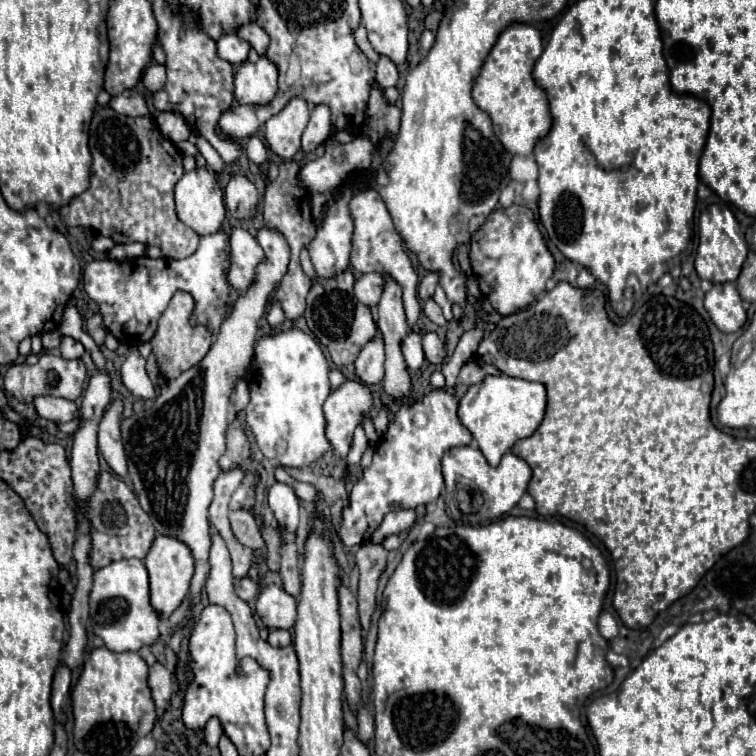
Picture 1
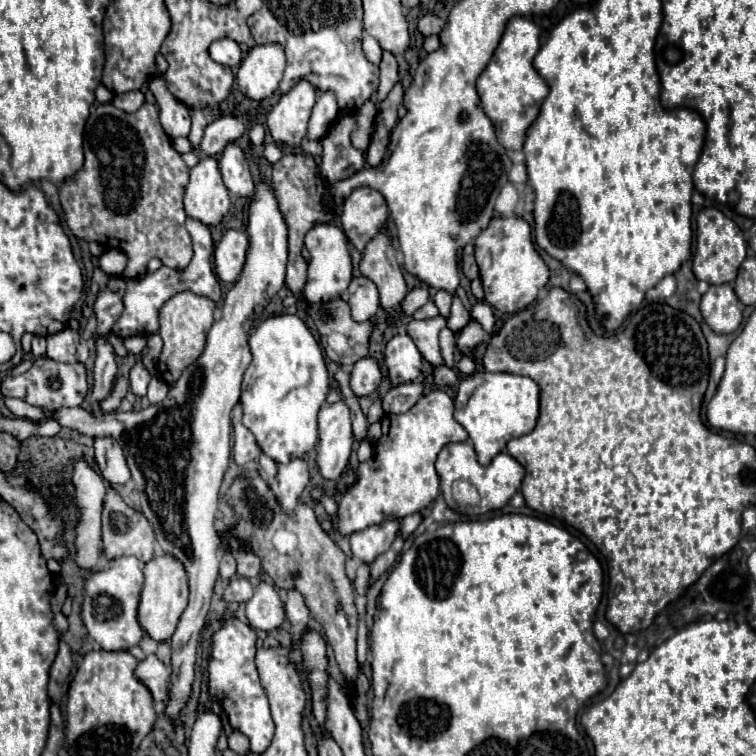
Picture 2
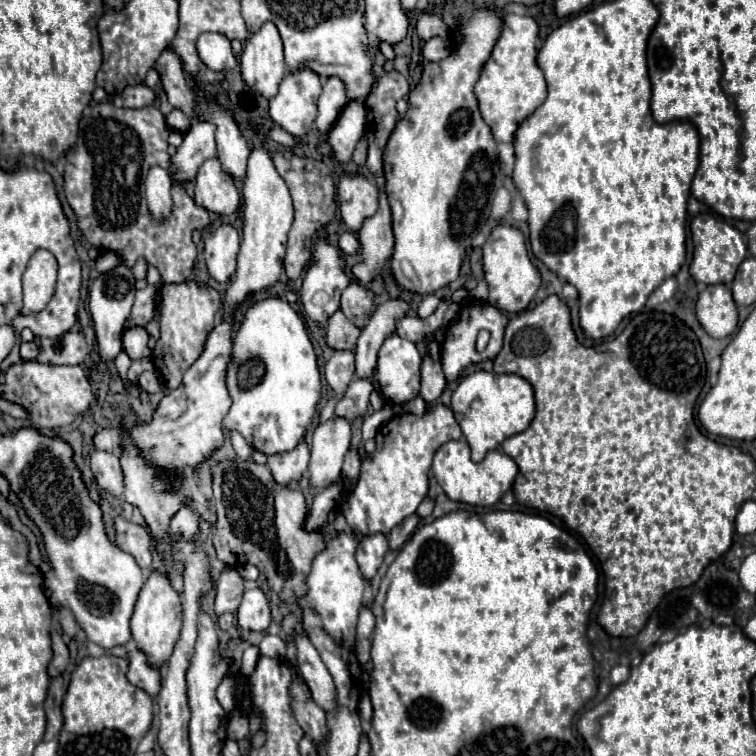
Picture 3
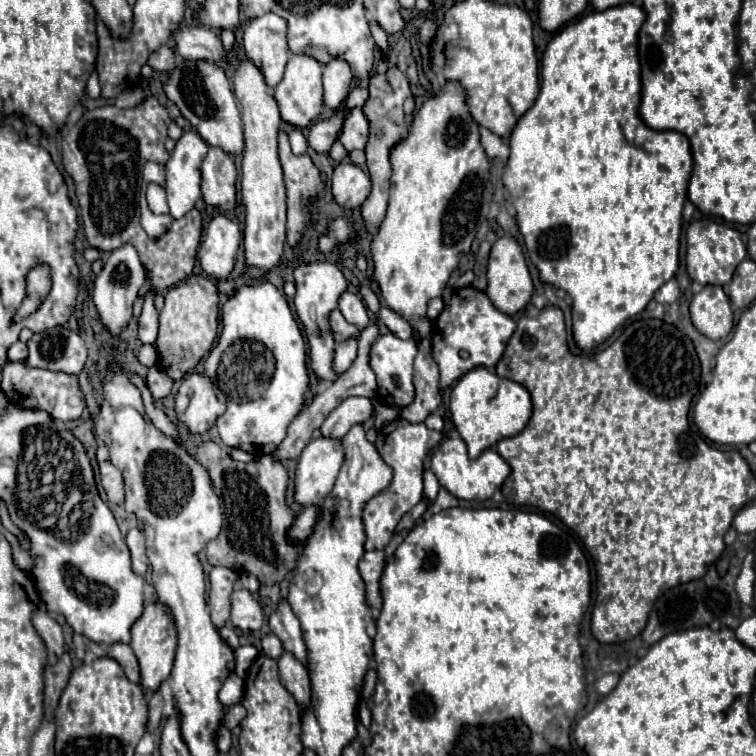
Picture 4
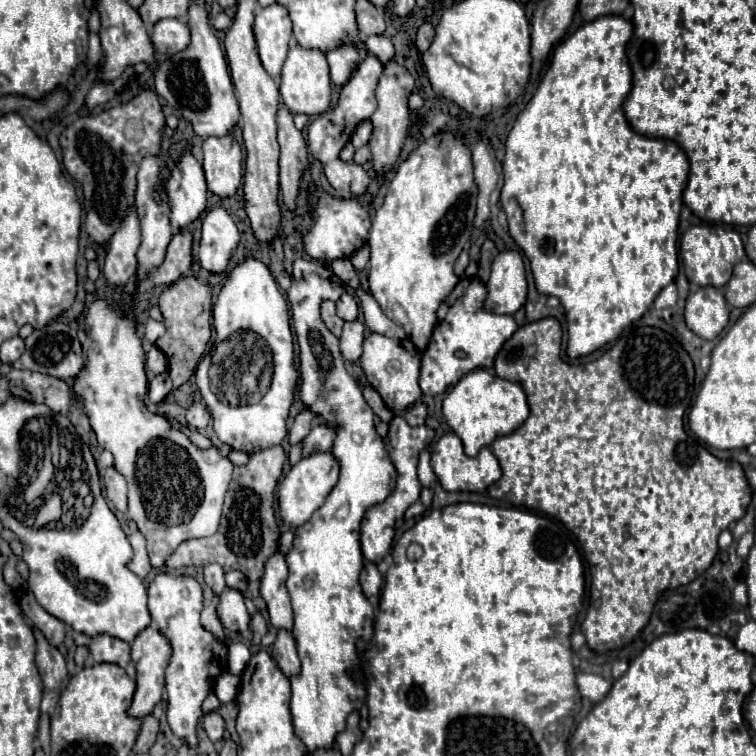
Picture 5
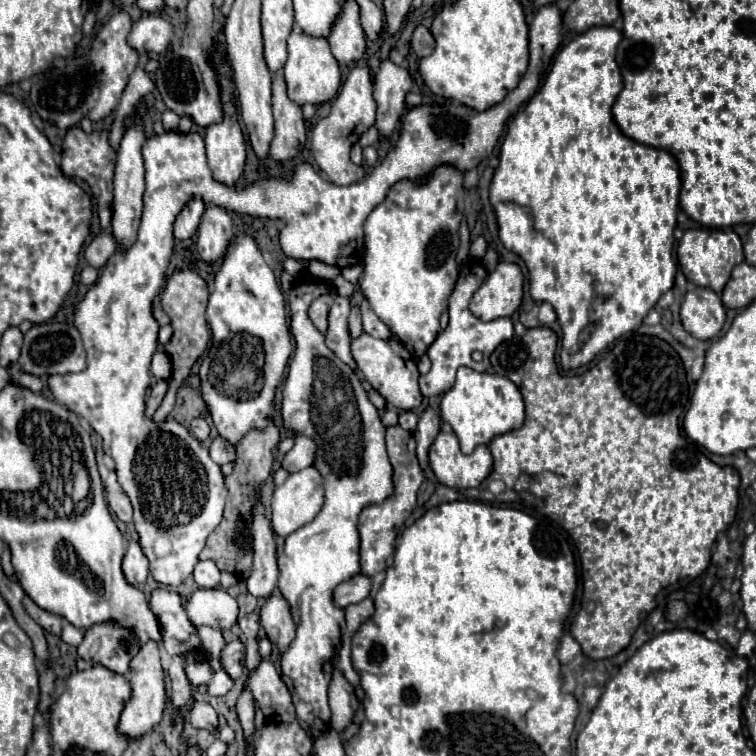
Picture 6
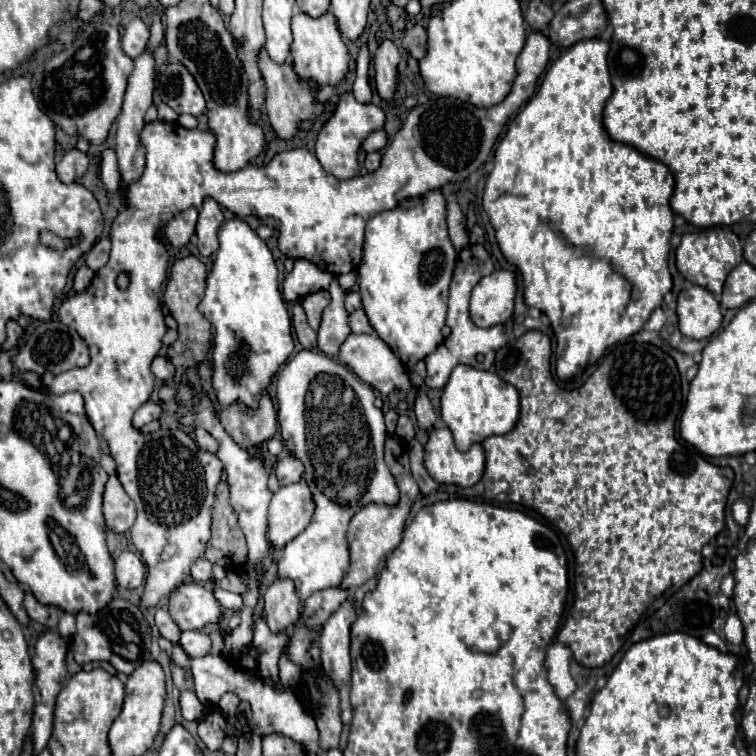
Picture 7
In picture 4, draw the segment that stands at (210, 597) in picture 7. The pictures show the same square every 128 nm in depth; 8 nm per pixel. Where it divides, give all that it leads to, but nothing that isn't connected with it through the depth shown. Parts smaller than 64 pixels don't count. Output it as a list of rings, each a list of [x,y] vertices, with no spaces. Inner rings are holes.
[[[236,586],[232,592],[232,608],[230,608],[230,622],[232,626],[240,628],[242,632],[256,632],[264,624],[262,606],[256,598],[242,586]]]

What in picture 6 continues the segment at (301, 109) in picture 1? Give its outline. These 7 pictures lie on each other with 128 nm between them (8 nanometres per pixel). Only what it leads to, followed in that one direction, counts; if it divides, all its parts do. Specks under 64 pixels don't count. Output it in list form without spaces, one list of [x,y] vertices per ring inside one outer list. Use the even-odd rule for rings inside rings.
[[[294,26],[290,38],[288,38],[288,60],[284,66],[284,78],[288,84],[288,98],[296,104],[322,104],[336,96],[340,88],[340,64],[332,56],[330,44],[326,38],[308,36],[300,30],[300,26]]]

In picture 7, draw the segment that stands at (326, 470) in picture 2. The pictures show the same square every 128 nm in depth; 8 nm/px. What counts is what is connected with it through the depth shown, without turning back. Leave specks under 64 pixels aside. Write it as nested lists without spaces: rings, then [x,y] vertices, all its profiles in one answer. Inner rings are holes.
[[[304,480],[280,488],[268,508],[268,540],[274,548],[284,548],[312,520],[314,500]]]

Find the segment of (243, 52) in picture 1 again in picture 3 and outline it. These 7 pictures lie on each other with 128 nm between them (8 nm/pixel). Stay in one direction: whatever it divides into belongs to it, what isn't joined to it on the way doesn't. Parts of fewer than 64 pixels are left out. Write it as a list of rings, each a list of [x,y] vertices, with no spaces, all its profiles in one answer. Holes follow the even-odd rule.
[[[204,32],[196,40],[196,52],[200,60],[214,72],[236,68],[236,56],[232,54],[230,40],[216,32]]]

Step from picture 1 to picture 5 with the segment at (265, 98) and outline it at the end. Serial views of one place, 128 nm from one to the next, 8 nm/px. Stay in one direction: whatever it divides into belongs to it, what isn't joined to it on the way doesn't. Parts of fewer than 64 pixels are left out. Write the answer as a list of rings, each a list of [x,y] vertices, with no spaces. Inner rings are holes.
[[[282,4],[260,8],[254,20],[254,34],[264,70],[272,78],[280,76],[292,38],[292,20],[288,16],[288,10]]]

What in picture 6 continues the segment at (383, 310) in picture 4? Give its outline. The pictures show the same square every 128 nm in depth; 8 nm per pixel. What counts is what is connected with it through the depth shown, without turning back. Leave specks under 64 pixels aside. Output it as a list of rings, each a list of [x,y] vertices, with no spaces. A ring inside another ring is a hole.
[[[354,265],[341,269],[342,276],[349,282],[356,285],[363,273],[362,265]],[[362,300],[360,310],[362,310],[362,326],[364,326],[366,334],[370,334],[374,338],[390,338],[388,326],[374,314],[374,310],[368,304],[368,300]]]

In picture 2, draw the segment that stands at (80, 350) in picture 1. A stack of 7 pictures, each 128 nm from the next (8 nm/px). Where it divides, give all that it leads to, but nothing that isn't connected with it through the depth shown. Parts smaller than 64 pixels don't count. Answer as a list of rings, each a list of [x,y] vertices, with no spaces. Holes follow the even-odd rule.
[[[64,328],[52,336],[46,338],[48,340],[48,358],[56,360],[56,362],[80,362],[80,334],[72,328]]]

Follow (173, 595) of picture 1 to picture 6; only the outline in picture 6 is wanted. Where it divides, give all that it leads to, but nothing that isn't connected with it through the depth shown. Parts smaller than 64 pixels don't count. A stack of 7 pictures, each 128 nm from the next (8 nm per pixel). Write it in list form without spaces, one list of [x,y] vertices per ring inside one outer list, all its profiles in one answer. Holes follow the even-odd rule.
[[[148,642],[140,648],[140,652],[132,658],[130,662],[130,686],[132,686],[132,696],[126,702],[122,714],[120,714],[120,722],[118,722],[118,732],[122,736],[126,736],[128,740],[136,740],[142,738],[144,734],[148,734],[152,728],[158,726],[158,722],[162,720],[162,712],[166,706],[166,690],[164,690],[164,672],[162,672],[162,664],[160,664],[160,652],[158,652],[158,644],[156,642]]]

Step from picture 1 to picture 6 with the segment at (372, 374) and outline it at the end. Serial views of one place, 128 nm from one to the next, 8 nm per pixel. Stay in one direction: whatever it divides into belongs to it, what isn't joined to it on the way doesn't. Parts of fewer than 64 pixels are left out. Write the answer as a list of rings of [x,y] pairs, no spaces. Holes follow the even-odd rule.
[[[296,436],[294,438],[294,448],[282,460],[282,468],[288,470],[290,474],[300,472],[314,462],[314,452],[316,452],[316,444],[310,438]]]

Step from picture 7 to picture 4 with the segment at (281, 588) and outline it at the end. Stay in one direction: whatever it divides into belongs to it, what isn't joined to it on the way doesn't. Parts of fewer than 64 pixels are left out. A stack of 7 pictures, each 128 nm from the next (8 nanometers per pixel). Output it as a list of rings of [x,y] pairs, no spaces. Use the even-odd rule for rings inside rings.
[[[282,652],[282,656],[278,658],[278,670],[284,688],[296,698],[300,708],[306,708],[310,700],[310,680],[306,666],[300,660],[296,660],[294,654]]]

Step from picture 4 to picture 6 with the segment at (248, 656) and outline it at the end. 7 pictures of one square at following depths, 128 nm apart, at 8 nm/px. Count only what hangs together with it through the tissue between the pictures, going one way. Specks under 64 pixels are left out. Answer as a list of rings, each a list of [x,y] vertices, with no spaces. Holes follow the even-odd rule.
[[[232,640],[222,650],[222,668],[232,676],[232,680],[240,680],[244,676],[244,652],[246,646],[240,640]]]

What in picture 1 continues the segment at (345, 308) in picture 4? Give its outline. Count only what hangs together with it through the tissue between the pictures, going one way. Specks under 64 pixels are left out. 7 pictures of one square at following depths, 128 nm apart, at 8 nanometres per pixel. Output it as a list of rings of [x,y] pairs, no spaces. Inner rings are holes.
[[[374,272],[374,274],[362,274],[356,282],[354,282],[354,296],[356,300],[360,300],[364,306],[374,308],[382,296],[382,288],[384,288],[384,278],[382,274]]]

